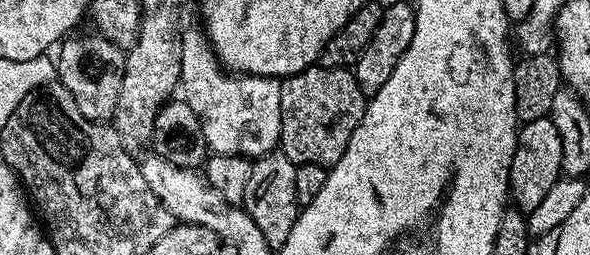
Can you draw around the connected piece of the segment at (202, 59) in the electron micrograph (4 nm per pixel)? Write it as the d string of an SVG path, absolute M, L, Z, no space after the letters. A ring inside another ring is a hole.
M186 24L181 31L181 85L183 100L189 104L191 111L195 111L203 127L205 142L213 153L256 159L278 148L281 140L281 81L275 77L254 77L226 71L217 60L200 24Z

